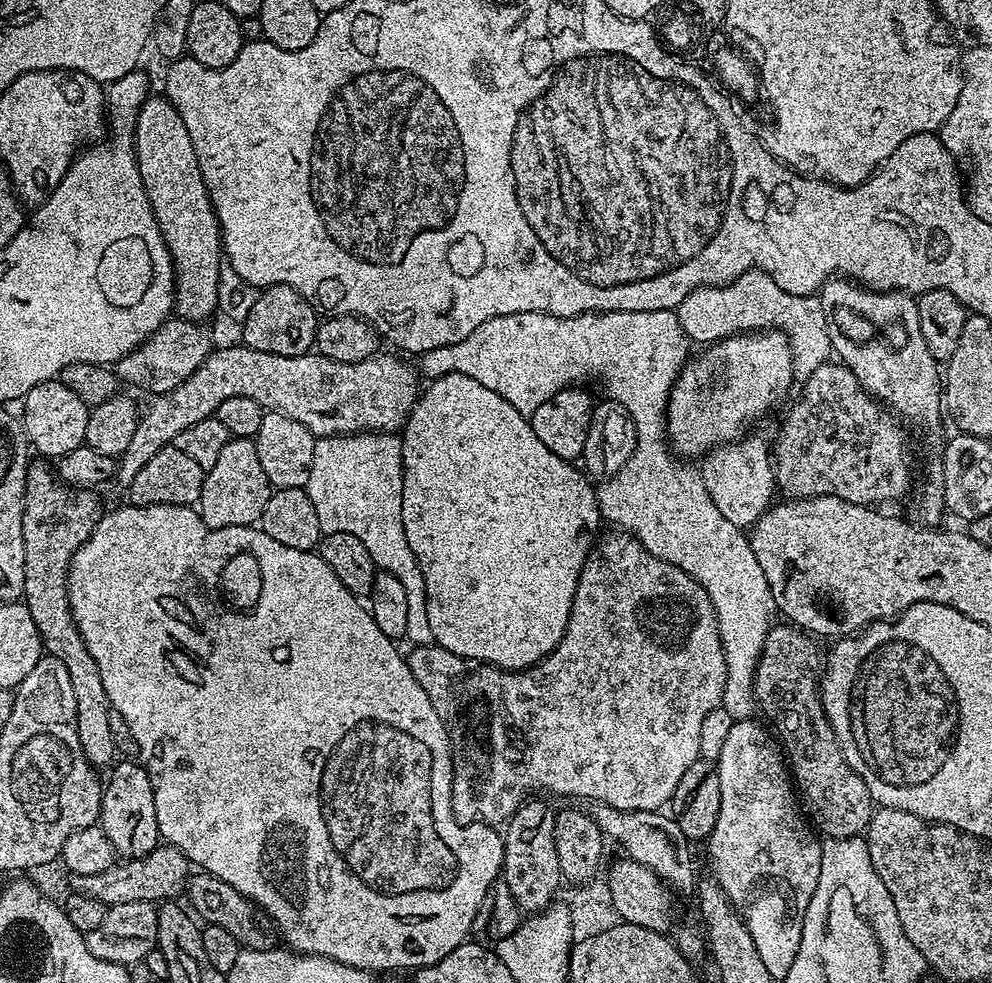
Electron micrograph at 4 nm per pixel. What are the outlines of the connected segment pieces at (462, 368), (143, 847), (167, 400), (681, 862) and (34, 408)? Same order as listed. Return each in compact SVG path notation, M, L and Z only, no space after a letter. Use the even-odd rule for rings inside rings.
M673 310L601 312L562 317L527 312L490 318L482 322L482 326L478 326L470 338L462 338L462 342L419 353L418 372L429 381L446 374L466 374L466 378L474 378L474 382L486 386L486 390L494 390L494 394L506 398L514 410L529 418L534 410L538 410L538 406L542 406L542 402L550 402L550 398L554 398L554 394L563 388L583 385L583 380L591 376L597 376L604 383L603 395L621 404L630 418L634 418L636 449L626 466L618 470L618 474L614 474L610 480L599 481L596 500L600 503L600 515L607 523L609 520L612 526L636 537L636 541L650 554L654 554L654 558L670 562L670 566L678 566L678 570L694 578L694 582L706 590L714 606L718 634L726 658L726 686L720 699L721 705L733 722L751 720L757 711L754 694L756 666L778 613L770 582L766 582L766 574L762 574L762 566L758 566L758 558L754 558L749 533L734 526L734 522L722 518L718 506L714 506L714 498L710 498L706 490L706 482L700 476L699 467L691 468L688 465L691 463L677 458L669 445L666 426L668 399L674 382L690 359L688 348L689 338Z
M124 758L108 774L100 797L98 827L106 834L106 838L110 838L110 846L117 857L135 858L150 854L161 843L161 838L158 814L154 810L154 790L148 772L143 763L132 758Z
M237 346L237 348L220 348L209 352L206 362L202 362L202 366L198 366L198 370L194 370L194 374L190 374L190 378L186 378L186 382L182 382L182 386L178 386L174 390L157 395L156 400L148 408L148 413L141 415L136 421L136 429L134 430L134 438L130 438L130 446L126 446L124 455L119 457L118 467L116 469L115 479L121 480L124 486L131 484L134 474L138 474L138 470L142 470L142 466L146 466L146 462L150 462L150 458L154 458L154 454L158 454L158 450L175 445L178 434L182 434L182 430L187 430L190 426L194 426L194 422L202 422L208 416L215 416L218 406L222 406L222 402L226 402L226 398L250 398L254 402L258 402L258 406L262 406L265 412L277 412L278 414L286 414L286 418L294 418L294 422L302 422L302 426L306 426L306 430L310 430L313 436L319 438L321 436L350 436L358 432L390 432L399 433L404 427L404 423L408 420L413 406L422 391L422 380L418 375L417 369L412 368L399 355L383 356L377 354L366 358L357 364L350 362L331 361L319 354L305 354L302 356L283 356L282 354L266 354L266 350L254 350L253 348L245 348Z
M589 803L587 814L604 832L609 841L621 844L625 848L627 859L638 862L654 873L657 878L664 881L669 889L677 893L688 892L697 887L698 875L692 865L692 852L690 841L682 834L678 822L671 815L663 811L655 812L623 812L614 806ZM665 814L665 816L663 816Z
M59 378L34 386L34 390L25 394L22 407L24 435L35 451L37 448L44 456L59 458L70 454L70 450L78 450L84 444L90 409L82 402L82 398L78 398L78 394L74 394L74 390L70 390L70 386L66 386Z

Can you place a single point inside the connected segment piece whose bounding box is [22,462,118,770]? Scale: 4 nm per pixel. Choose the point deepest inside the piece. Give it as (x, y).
(58, 519)

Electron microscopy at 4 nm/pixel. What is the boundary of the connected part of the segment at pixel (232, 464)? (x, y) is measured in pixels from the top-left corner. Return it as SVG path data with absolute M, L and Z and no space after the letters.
M229 438L226 446L222 446L214 466L210 466L210 470L204 473L198 511L206 526L211 528L256 526L260 523L266 502L272 497L273 491L271 482L266 478L266 470L262 470L262 462L258 462L255 439Z

